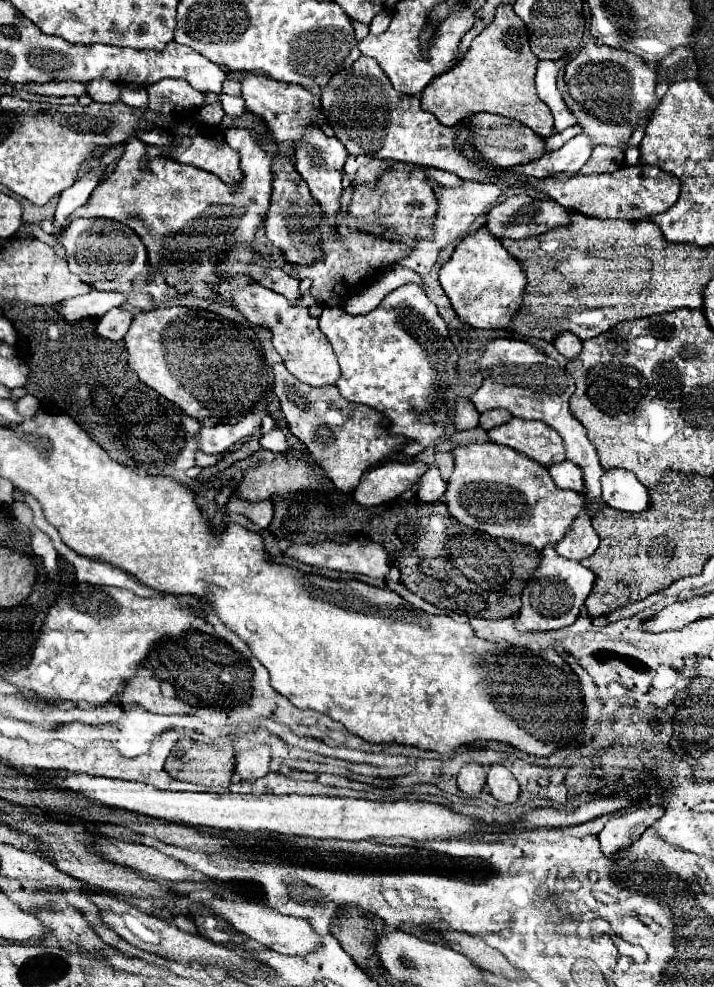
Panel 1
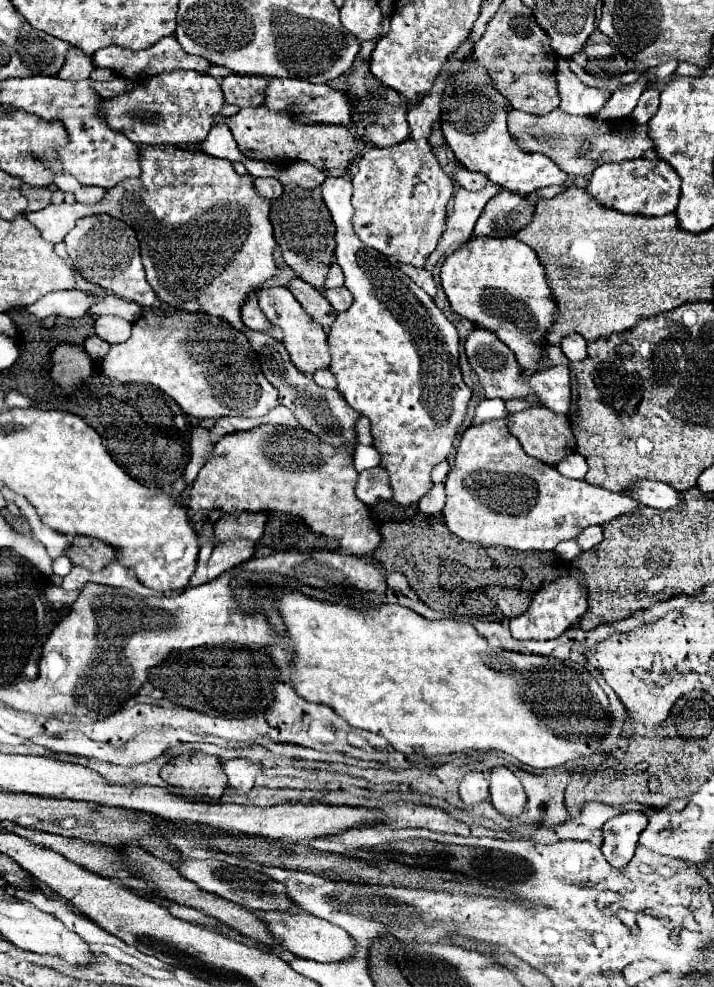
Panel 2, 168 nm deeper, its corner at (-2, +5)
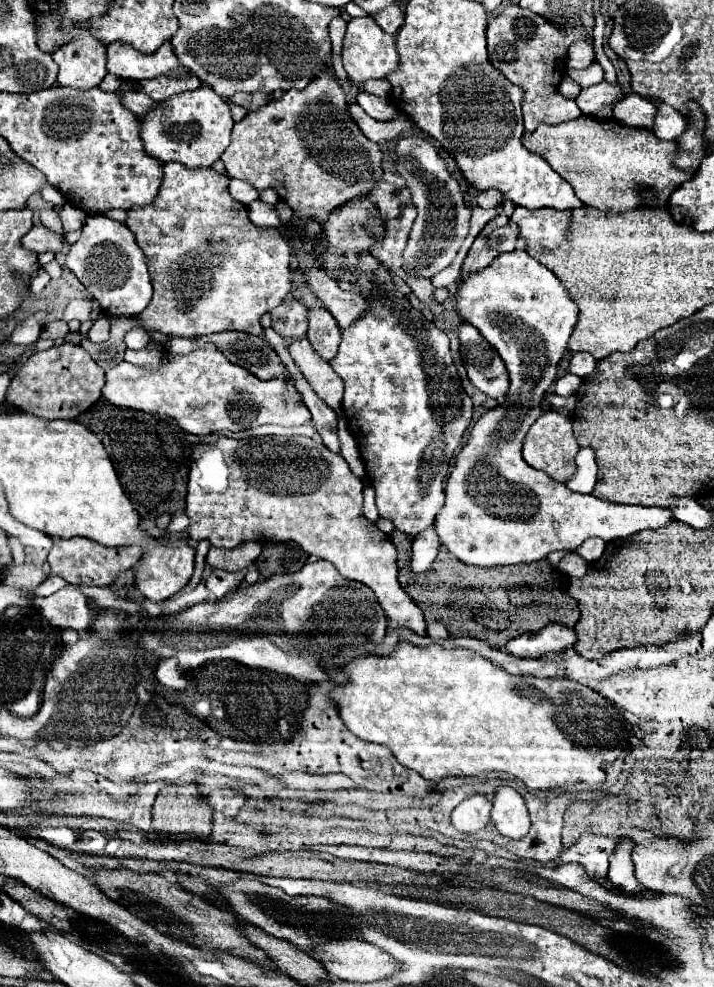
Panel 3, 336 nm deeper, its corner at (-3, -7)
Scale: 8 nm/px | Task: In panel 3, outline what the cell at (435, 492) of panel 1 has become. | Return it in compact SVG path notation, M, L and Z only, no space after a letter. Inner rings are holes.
M431 525L429 529L425 529L425 533L421 533L421 537L415 537L413 541L413 557L411 557L411 569L415 575L423 575L429 571L431 563L437 557L439 551L439 537L435 533L435 525Z

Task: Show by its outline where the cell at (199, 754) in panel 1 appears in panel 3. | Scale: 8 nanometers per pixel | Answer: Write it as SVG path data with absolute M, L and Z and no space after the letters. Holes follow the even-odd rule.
M197 783L167 785L153 805L153 831L159 835L169 835L175 839L205 839L211 833L213 809L205 805L205 797L199 793Z

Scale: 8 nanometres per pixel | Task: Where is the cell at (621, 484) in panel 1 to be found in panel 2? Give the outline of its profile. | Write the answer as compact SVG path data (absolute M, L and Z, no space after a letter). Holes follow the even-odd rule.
M636 481L632 489L624 491L628 497L636 497L638 501L644 501L648 507L656 509L676 509L682 505L680 493L666 483L656 483L656 481Z

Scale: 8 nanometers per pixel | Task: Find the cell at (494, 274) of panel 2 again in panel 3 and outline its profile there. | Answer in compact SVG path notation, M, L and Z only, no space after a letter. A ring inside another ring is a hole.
M511 251L493 259L493 263L481 271L471 273L459 283L453 297L457 315L473 323L473 327L495 347L495 351L505 361L511 377L511 387L507 399L497 407L487 411L473 427L469 441L463 445L455 459L455 469L451 471L445 485L445 505L441 507L435 529L439 541L463 563L477 567L497 567L515 563L533 563L547 557L553 551L575 551L585 539L601 537L603 541L625 539L643 529L657 529L667 525L673 517L669 509L661 507L639 507L639 505L617 505L603 501L595 495L583 495L569 491L565 483L549 479L545 471L535 471L521 457L523 439L535 419L543 413L541 403L549 385L555 381L557 363L565 353L569 335L577 323L577 305L571 301L569 293L561 281L527 251Z

